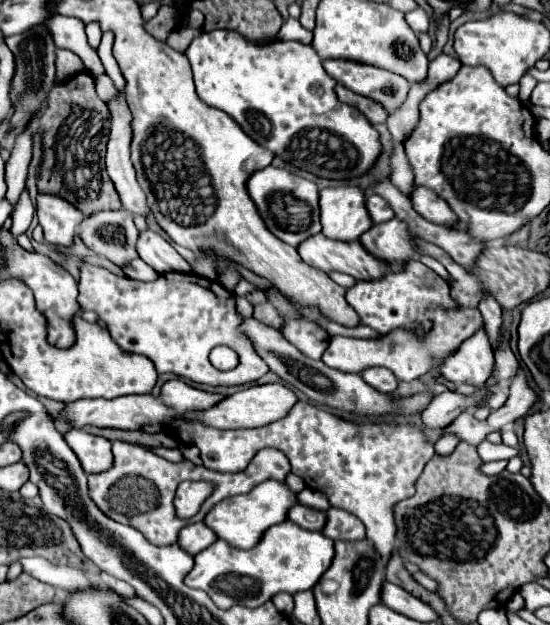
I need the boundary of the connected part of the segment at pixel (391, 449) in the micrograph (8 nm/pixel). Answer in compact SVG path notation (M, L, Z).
M296 402L294 408L288 412L286 418L276 420L274 428L256 428L256 430L218 430L208 428L198 422L188 422L188 444L198 446L202 454L202 462L206 468L218 470L218 472L240 472L248 466L248 462L254 458L254 454L260 448L278 448L286 454L290 460L292 472L300 476L308 488L318 490L326 494L330 506L346 510L362 520L366 526L366 536L374 544L376 552L388 562L394 550L394 516L392 506L398 500L410 498L414 494L414 482L422 474L426 462L434 456L434 446L426 442L420 428L414 426L390 426L390 424L352 424L346 422L334 414L328 414L308 402Z

